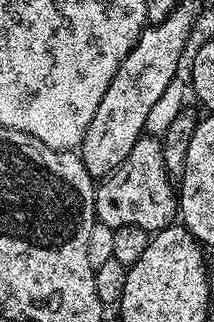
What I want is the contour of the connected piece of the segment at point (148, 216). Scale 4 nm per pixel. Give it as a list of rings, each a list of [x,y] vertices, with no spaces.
[[[142,136],[127,160],[96,187],[93,213],[96,221],[107,224],[113,231],[134,226],[156,232],[174,225],[179,214],[179,194],[165,167],[163,145],[156,137]]]

